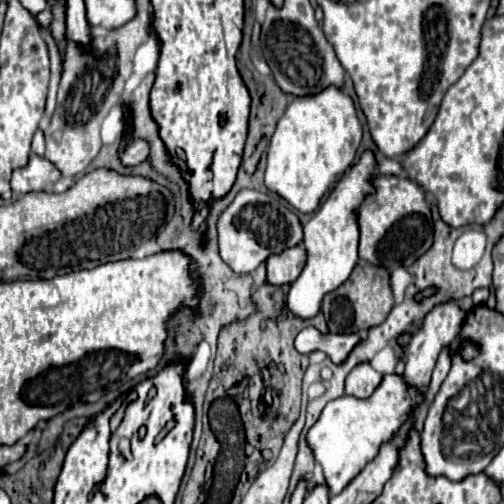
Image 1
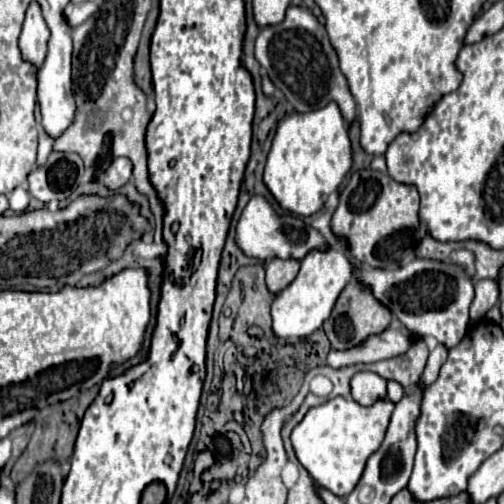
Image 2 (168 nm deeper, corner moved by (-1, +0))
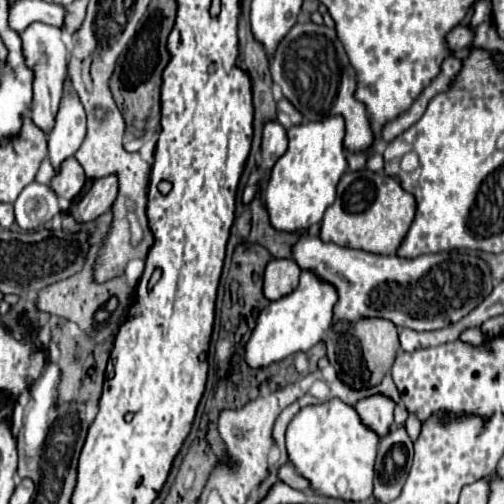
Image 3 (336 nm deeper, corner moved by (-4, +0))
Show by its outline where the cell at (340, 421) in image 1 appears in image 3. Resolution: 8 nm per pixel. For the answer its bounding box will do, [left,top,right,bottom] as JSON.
[286,398,380,502]

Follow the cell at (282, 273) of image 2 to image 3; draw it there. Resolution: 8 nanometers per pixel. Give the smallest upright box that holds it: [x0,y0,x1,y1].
[264,258,300,300]

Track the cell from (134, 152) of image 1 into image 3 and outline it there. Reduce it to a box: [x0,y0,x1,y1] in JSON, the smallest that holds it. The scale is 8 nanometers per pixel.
[74,174,118,222]

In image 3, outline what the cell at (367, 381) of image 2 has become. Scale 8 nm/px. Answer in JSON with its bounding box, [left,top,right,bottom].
[354,394,396,436]

